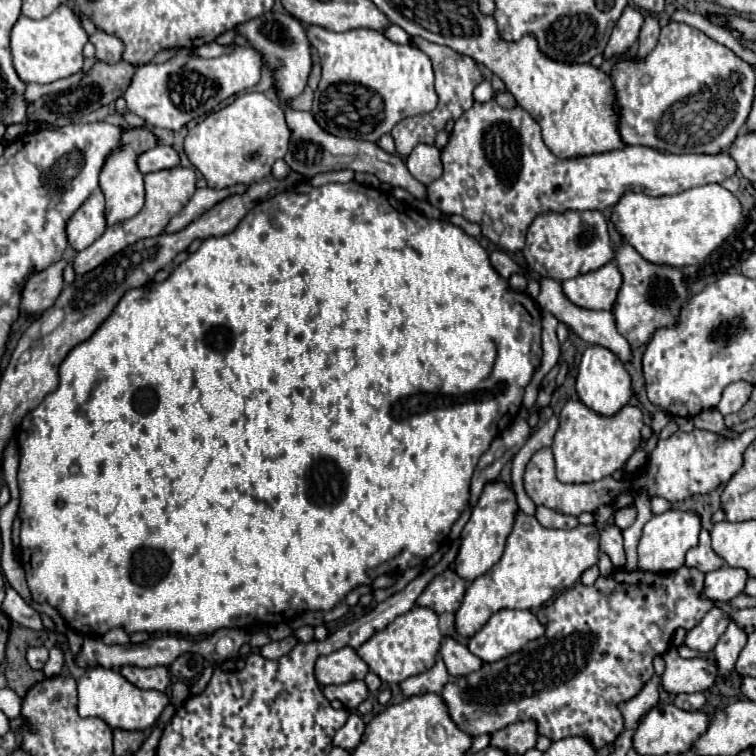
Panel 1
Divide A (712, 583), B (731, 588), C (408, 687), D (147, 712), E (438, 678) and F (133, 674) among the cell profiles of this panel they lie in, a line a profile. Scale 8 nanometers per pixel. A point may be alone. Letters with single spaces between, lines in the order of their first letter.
A B
C E
D
F

